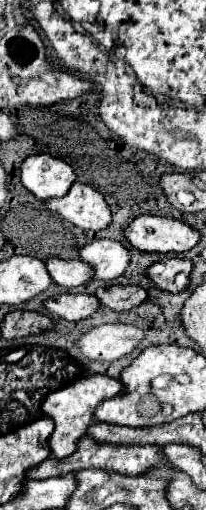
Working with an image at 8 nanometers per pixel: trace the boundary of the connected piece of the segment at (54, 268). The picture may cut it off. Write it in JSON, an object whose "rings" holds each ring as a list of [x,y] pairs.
{"rings":[[[49,259],[47,263],[47,271],[51,275],[51,279],[61,285],[61,287],[79,287],[89,283],[95,275],[95,271],[85,265],[85,261],[63,261],[63,259]]]}

